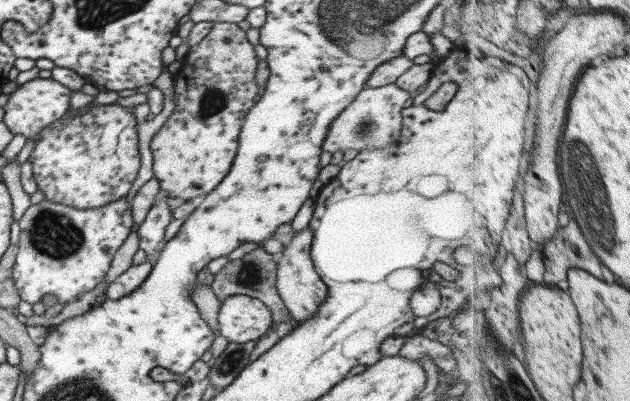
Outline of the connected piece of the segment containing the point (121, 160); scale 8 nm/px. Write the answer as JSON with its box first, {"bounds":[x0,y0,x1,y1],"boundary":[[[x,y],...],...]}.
{"bounds":[31,105,139,208],"boundary":[[[89,105],[84,114],[69,110],[35,136],[31,161],[37,188],[44,198],[73,208],[99,208],[129,194],[139,170],[137,120],[129,107]]]}

